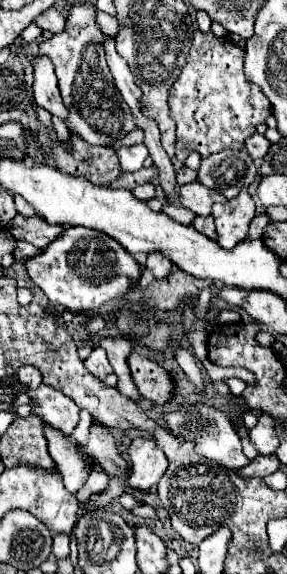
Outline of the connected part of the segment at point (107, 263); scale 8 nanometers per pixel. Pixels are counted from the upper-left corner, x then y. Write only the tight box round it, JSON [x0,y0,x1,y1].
[25,227,139,311]

